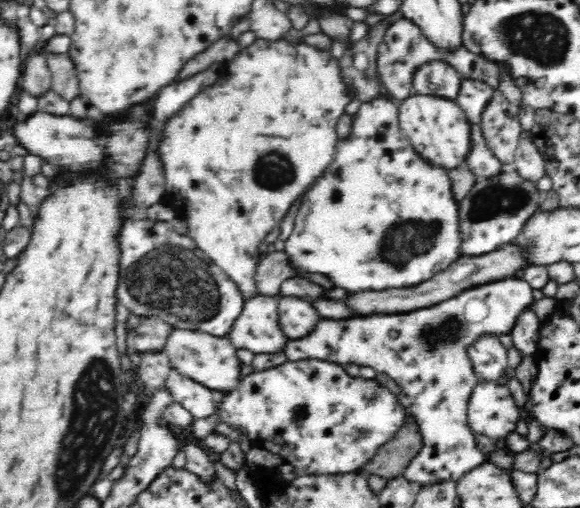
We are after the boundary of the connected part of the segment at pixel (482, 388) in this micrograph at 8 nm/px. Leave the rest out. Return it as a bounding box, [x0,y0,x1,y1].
[467,381,522,441]

